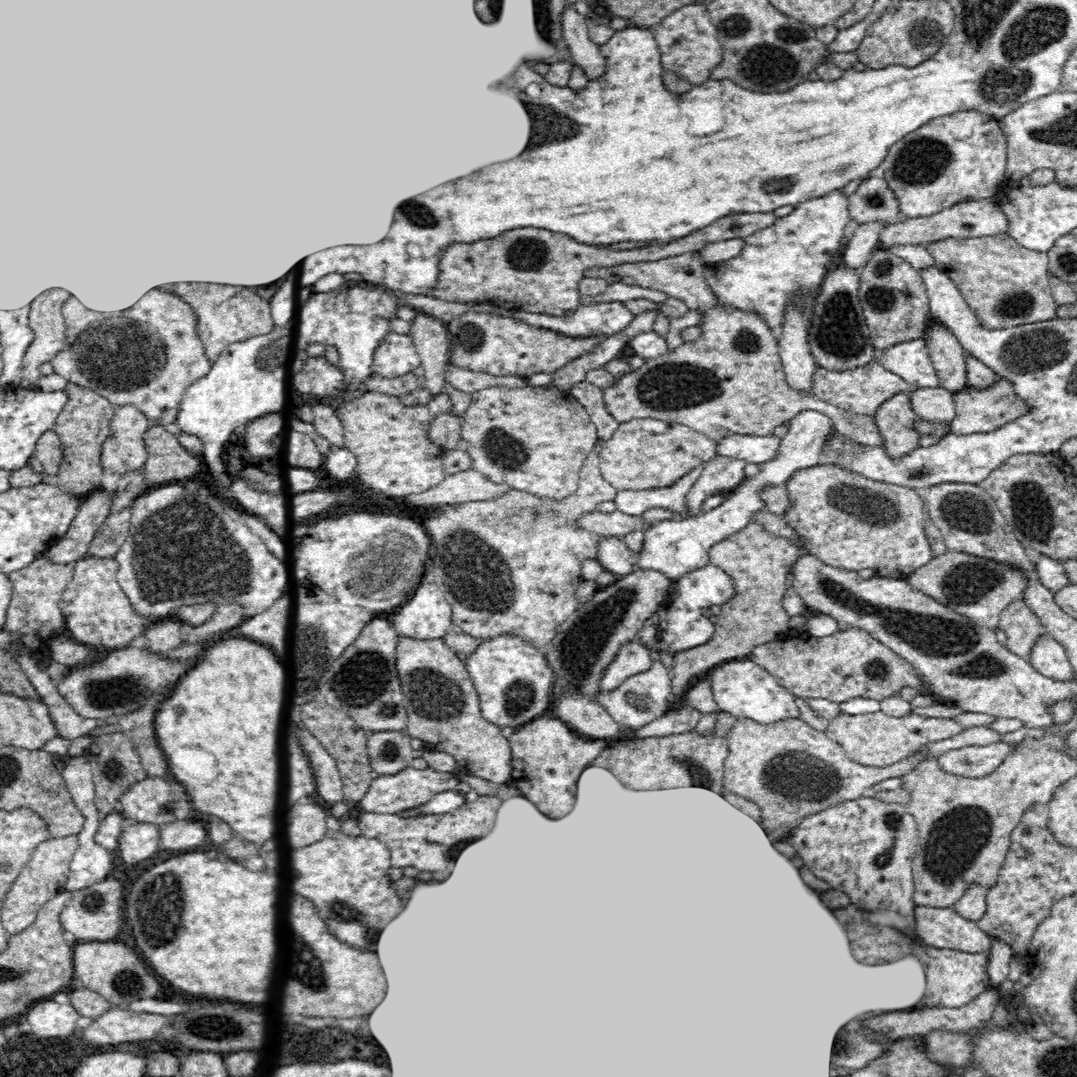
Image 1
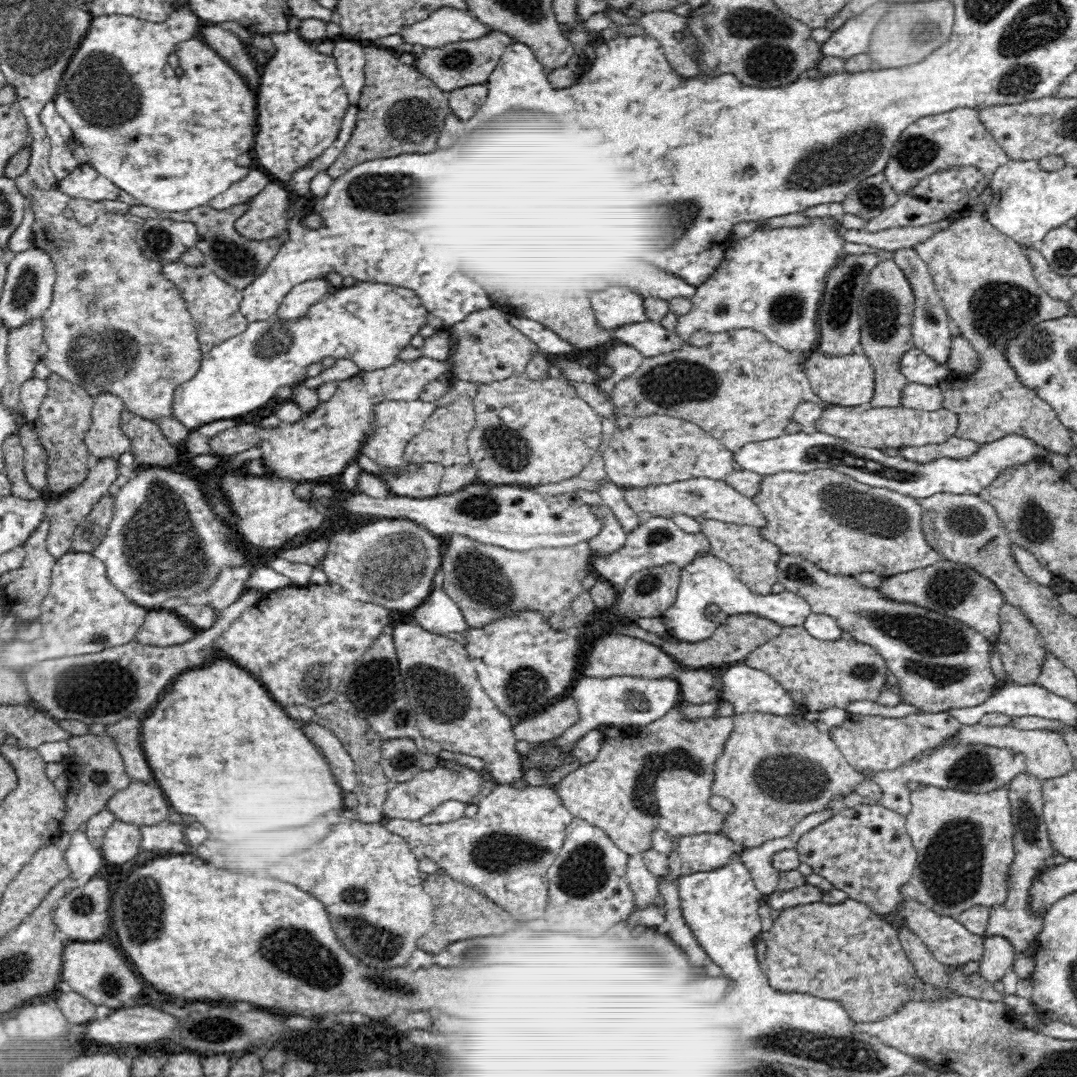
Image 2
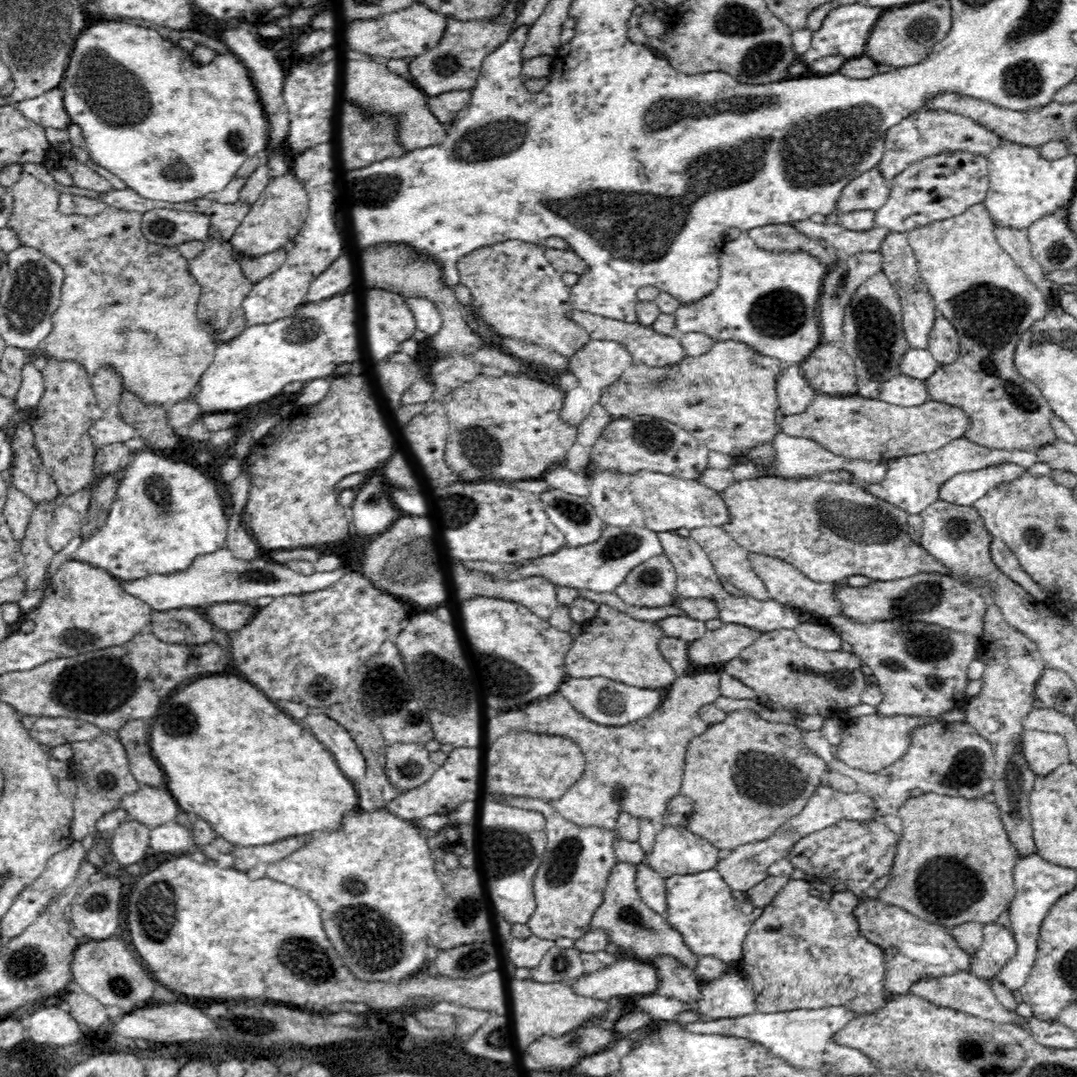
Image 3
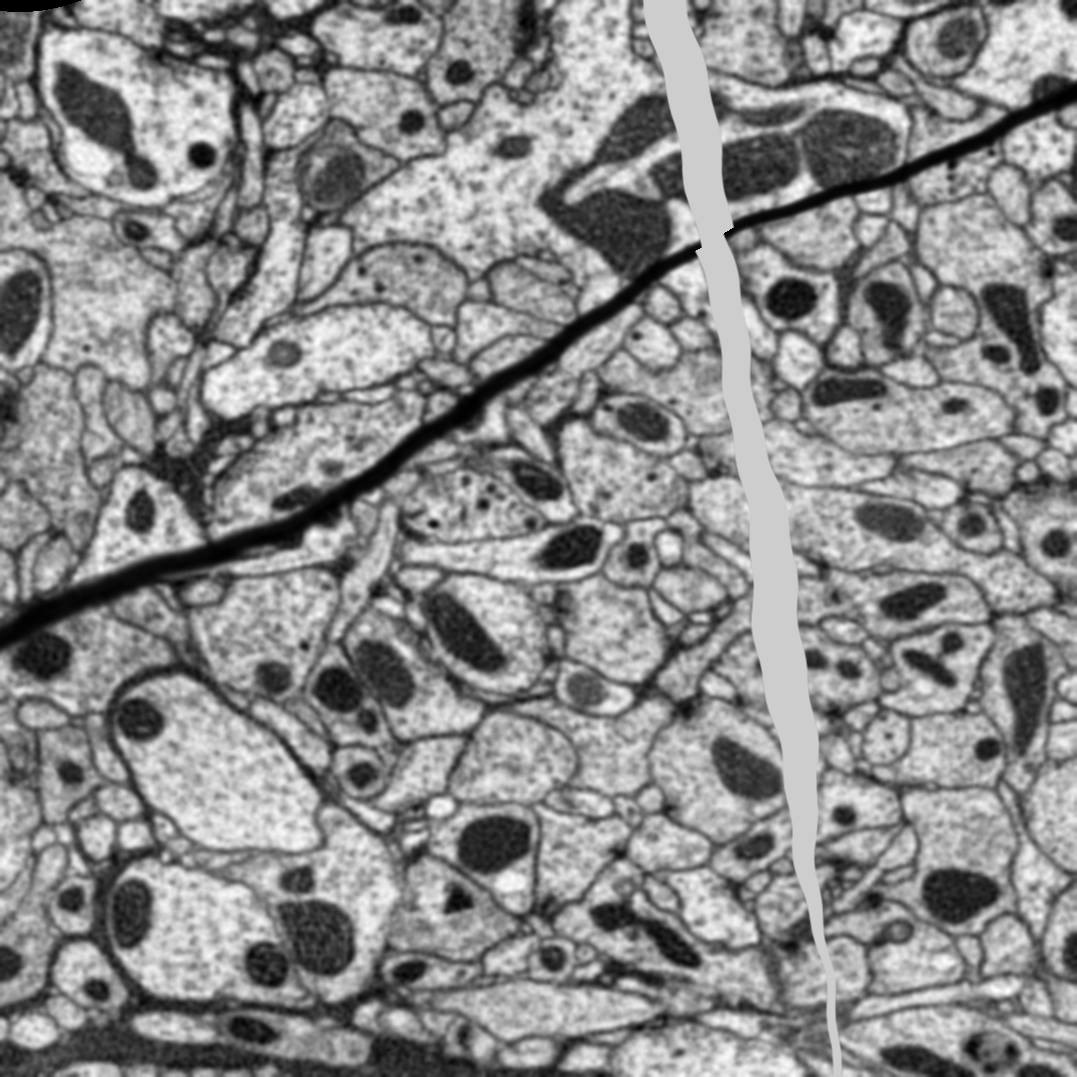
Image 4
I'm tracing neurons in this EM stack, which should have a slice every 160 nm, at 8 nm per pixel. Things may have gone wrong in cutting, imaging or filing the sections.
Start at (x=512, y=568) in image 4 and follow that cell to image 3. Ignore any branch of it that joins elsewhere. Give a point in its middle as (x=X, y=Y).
(x=601, y=567)

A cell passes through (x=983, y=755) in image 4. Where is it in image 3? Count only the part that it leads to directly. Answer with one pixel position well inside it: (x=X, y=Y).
(x=947, y=758)

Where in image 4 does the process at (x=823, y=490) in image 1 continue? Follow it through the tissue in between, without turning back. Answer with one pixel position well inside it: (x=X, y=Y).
(x=844, y=529)

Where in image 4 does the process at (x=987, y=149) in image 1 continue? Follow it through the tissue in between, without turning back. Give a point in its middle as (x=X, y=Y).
(x=933, y=135)

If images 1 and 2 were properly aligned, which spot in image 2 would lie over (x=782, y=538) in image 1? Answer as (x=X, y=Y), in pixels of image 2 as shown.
(x=786, y=538)

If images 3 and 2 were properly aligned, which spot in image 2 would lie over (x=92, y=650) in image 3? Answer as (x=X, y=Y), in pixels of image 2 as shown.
(x=87, y=651)

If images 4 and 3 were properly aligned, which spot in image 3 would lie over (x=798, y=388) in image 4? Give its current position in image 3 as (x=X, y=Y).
(x=781, y=402)

